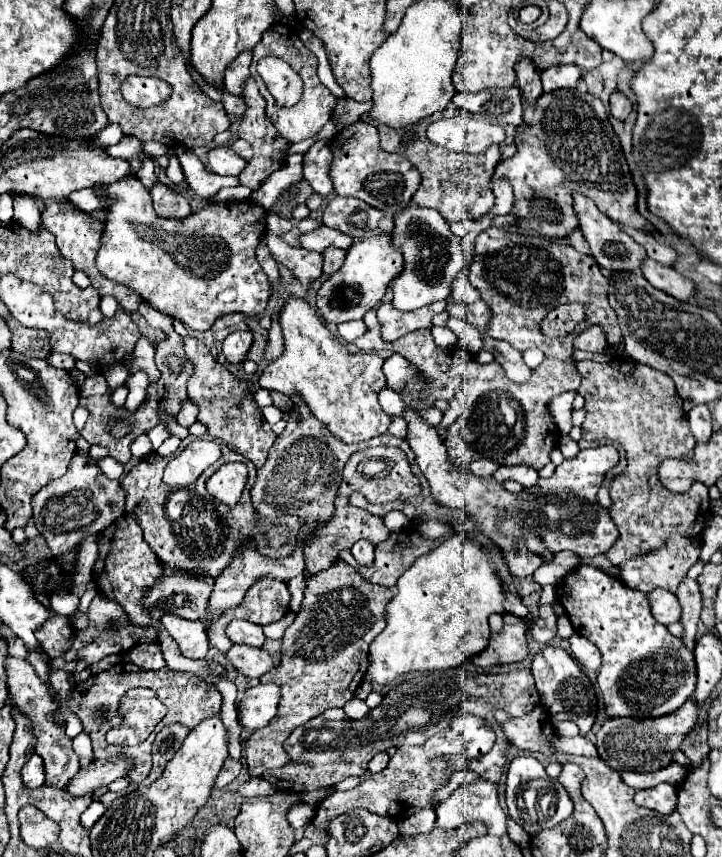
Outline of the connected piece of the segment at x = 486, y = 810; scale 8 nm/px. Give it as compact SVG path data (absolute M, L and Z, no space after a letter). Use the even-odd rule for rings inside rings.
M480 780L476 784L464 784L452 792L452 796L438 804L436 826L444 830L454 830L464 822L484 822L488 834L502 836L506 828L506 812L498 804L496 784Z

